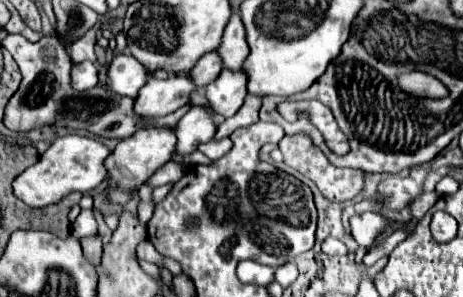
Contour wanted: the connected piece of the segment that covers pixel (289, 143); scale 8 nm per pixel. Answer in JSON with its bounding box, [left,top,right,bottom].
[279,134,363,202]

